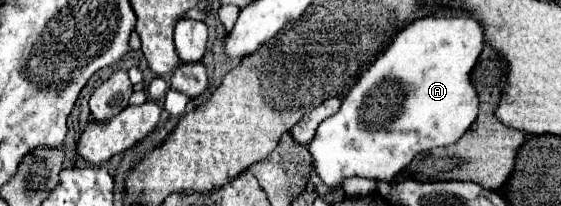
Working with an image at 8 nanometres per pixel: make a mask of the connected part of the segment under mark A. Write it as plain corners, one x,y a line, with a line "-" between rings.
426,16
402,28
392,44
364,70
358,84
346,94
340,110
322,120
316,136
308,144
312,168
330,186
342,186
348,178
372,178
390,182
420,152
450,146
470,128
478,116
478,94
470,84
470,70
482,52
482,26
476,18
464,16

